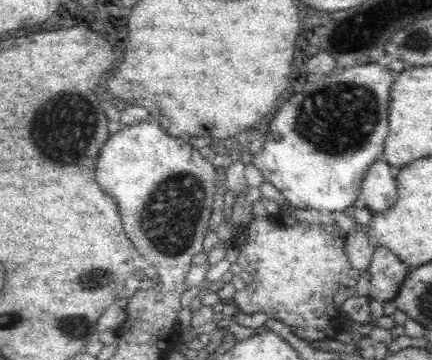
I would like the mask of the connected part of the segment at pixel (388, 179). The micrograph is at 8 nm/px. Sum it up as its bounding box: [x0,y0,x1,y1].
[359,157,398,213]

